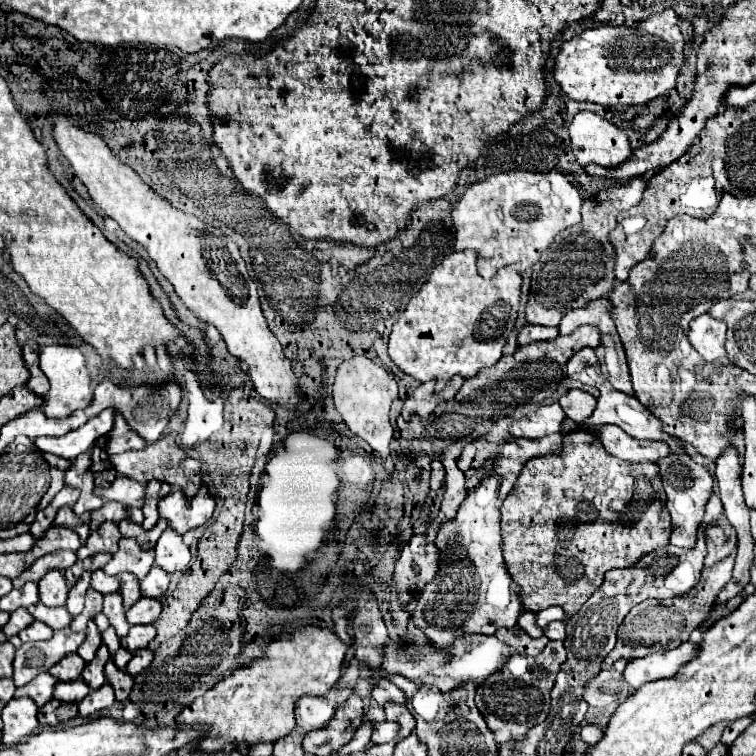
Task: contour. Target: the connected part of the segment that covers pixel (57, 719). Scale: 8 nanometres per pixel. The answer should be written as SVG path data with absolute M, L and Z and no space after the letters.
M56 699L46 703L46 707L40 707L40 711L38 711L40 723L50 725L50 727L60 725L76 715L78 715L78 707L74 703L58 703Z

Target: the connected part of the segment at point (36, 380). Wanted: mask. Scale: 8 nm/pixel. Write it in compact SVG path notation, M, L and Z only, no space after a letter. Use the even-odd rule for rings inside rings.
M38 369L38 377L32 375L32 377L26 381L26 387L28 387L30 391L34 391L36 395L44 397L44 395L48 393L48 379L46 379L46 375Z

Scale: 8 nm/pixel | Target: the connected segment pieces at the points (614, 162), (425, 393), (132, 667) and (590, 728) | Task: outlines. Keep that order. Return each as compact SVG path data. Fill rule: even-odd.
M580 111L574 121L568 127L570 131L570 141L572 141L572 151L576 155L576 161L580 165L588 165L588 163L596 163L600 167L618 167L624 161L632 159L632 147L628 143L628 137L624 135L624 131L620 131L616 125L612 125L610 121L598 117L596 113L590 111Z
M430 381L430 383L422 383L420 387L414 389L414 393L404 401L404 409L402 409L402 417L408 419L408 415L416 413L420 417L428 417L438 403L442 403L440 395L434 391L434 385L436 381Z
M144 649L144 651L134 653L132 661L126 665L126 671L128 671L132 677L136 677L136 675L142 673L150 663L152 663L152 651L150 651L150 649Z
M584 725L582 729L580 729L580 737L590 745L594 745L594 743L598 743L598 739L602 737L602 729L598 727L598 725Z

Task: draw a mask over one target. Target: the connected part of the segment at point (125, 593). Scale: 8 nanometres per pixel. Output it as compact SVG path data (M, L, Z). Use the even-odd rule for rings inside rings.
M132 573L120 575L120 595L124 599L124 609L130 609L140 599L140 585L138 579Z

